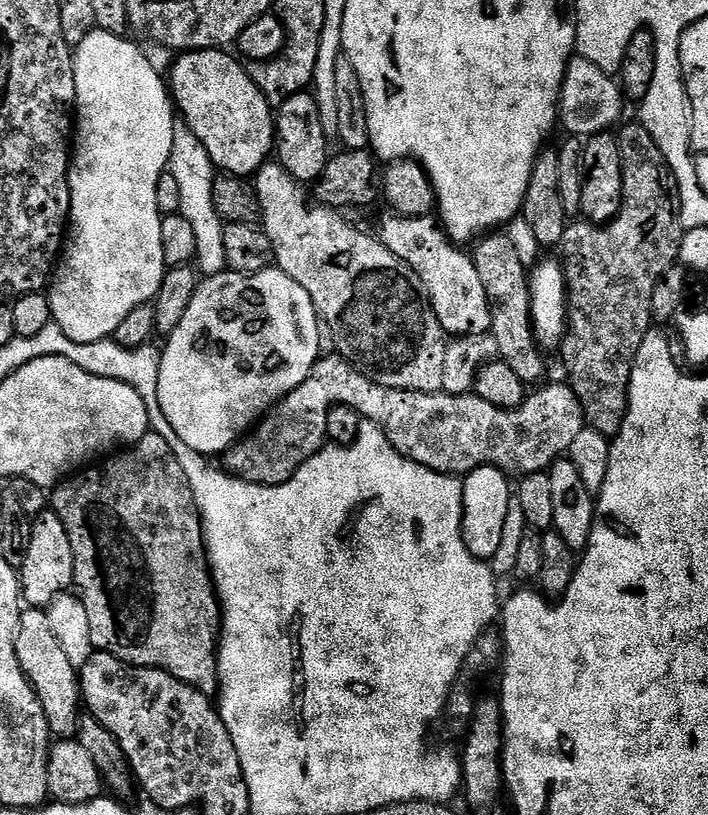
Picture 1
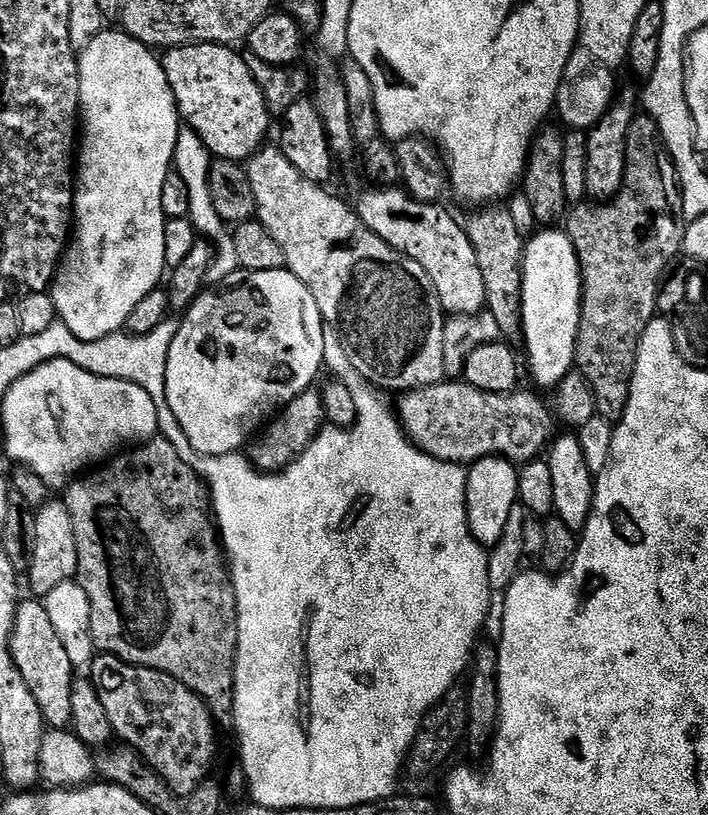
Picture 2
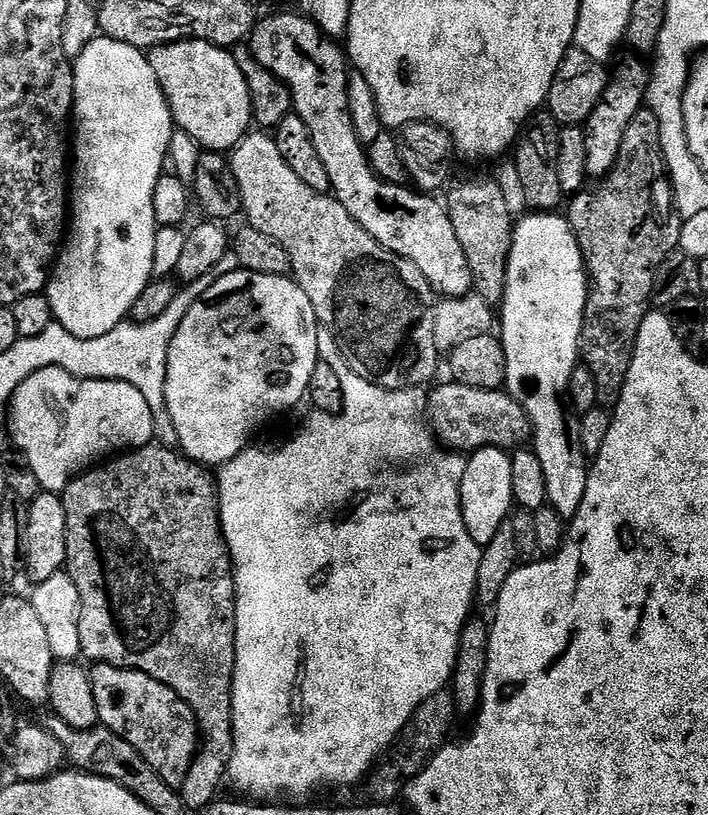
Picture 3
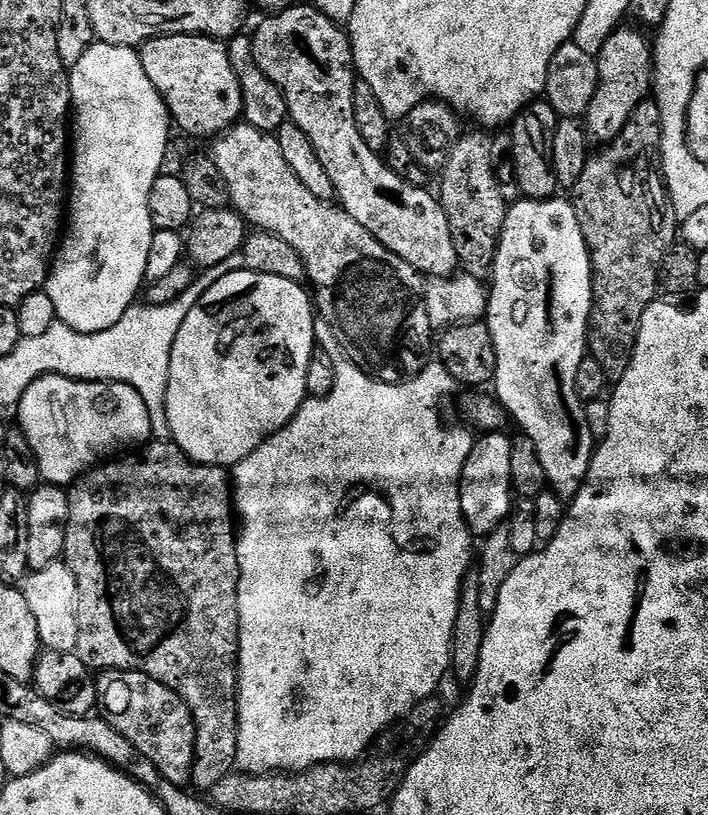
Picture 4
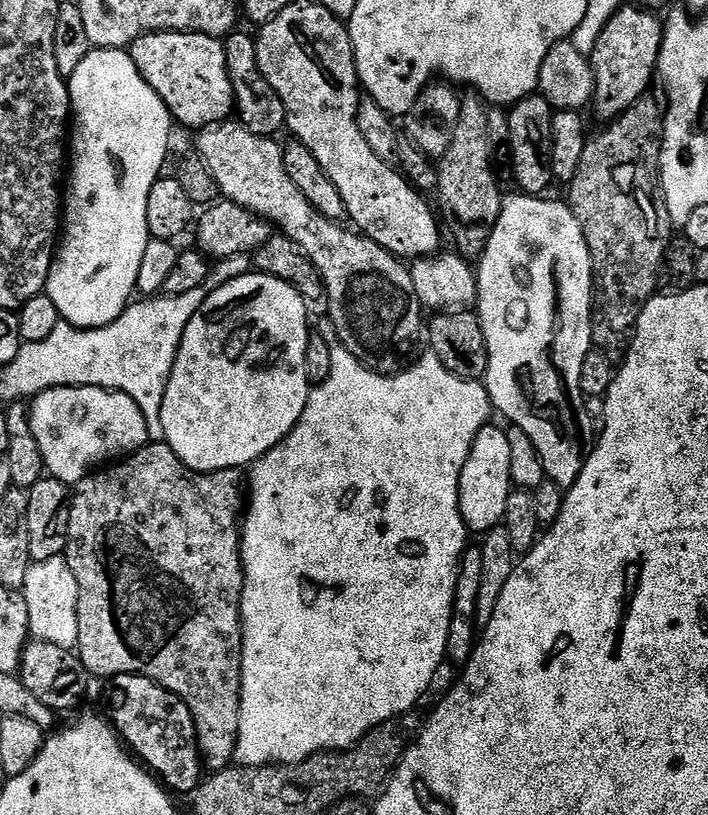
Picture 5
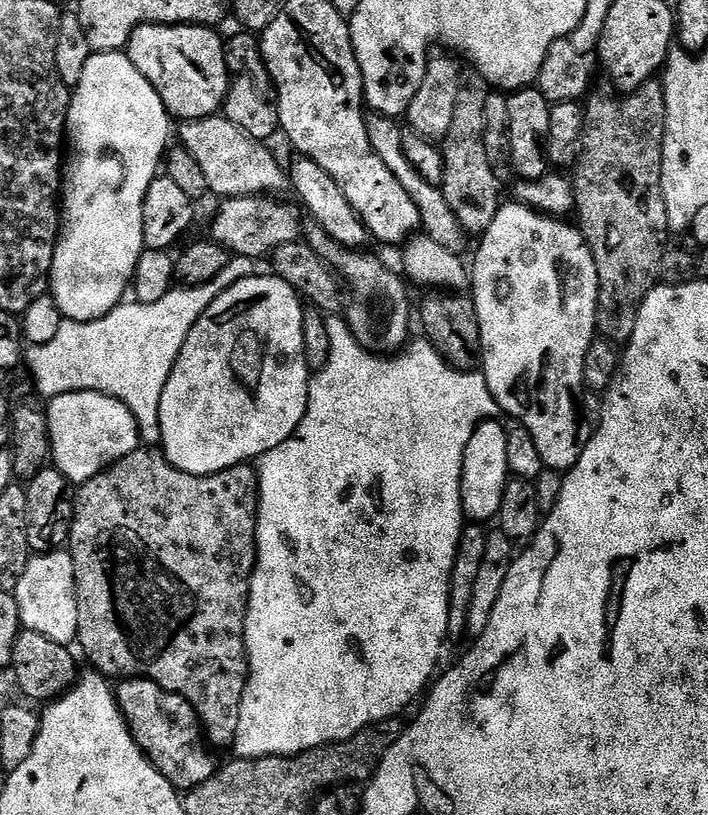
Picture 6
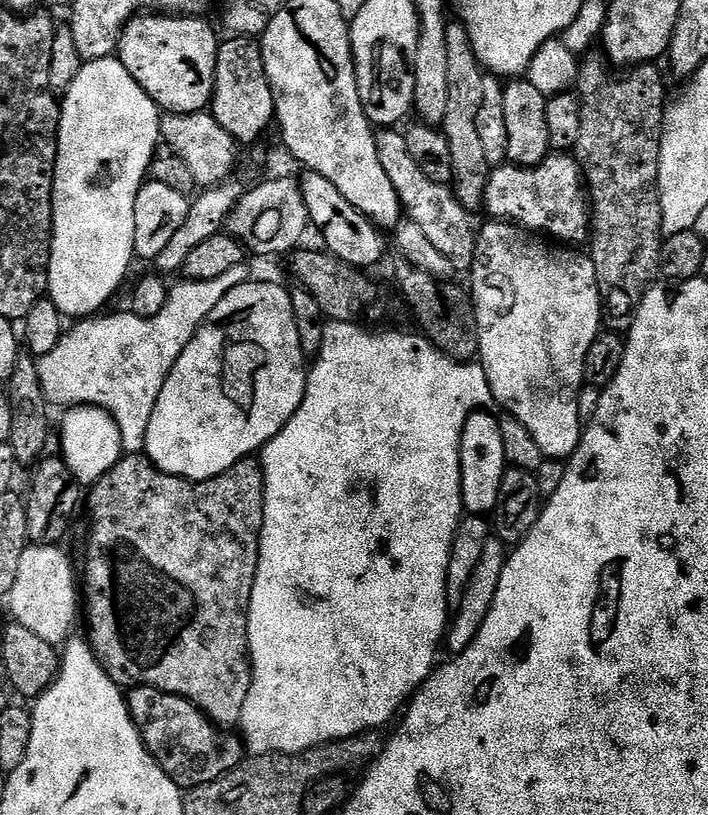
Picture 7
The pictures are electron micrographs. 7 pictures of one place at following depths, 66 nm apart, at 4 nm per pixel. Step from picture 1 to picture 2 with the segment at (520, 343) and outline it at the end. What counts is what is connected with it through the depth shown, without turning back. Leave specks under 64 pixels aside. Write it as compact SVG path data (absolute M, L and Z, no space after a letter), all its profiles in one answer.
M484 206L473 211L469 220L466 220L468 238L474 248L474 258L478 262L478 270L482 272L482 286L486 288L484 303L487 311L494 314L494 322L498 322L501 333L505 337L521 335L522 329L518 323L518 293L520 291L520 265L524 258L525 237L515 229L514 221L504 206Z

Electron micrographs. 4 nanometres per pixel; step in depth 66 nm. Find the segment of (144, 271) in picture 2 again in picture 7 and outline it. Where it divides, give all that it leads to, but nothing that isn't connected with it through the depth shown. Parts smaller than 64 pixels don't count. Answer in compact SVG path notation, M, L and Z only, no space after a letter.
M115 55L107 56L101 60L90 60L80 65L78 78L74 78L68 91L63 93L60 106L60 129L58 130L58 154L56 155L56 165L54 166L54 178L52 179L52 253L48 263L48 298L58 306L61 316L80 320L97 315L108 299L120 288L120 283L128 276L128 267L136 256L134 250L134 202L138 198L138 190L146 182L152 167L152 159L157 148L161 147L162 137L160 134L160 121L162 119L162 110L134 82L130 70L122 66L122 62Z

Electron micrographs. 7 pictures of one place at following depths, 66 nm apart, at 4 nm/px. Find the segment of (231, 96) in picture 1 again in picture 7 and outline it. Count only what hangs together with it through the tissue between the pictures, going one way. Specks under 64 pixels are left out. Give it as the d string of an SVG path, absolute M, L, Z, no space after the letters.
M137 14L125 26L120 35L118 58L126 70L150 94L153 102L165 113L190 114L203 112L212 103L212 91L216 85L216 32L207 19L198 16L170 16L167 14Z

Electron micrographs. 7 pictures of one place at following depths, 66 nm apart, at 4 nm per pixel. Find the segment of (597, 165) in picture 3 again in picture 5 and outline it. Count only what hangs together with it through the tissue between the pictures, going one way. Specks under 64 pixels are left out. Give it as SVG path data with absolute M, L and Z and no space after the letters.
M625 3L606 22L606 30L598 34L598 42L590 57L594 78L596 79L596 93L592 96L591 107L596 108L598 115L604 122L611 122L622 115L634 102L649 95L651 86L657 79L656 67L658 54L662 50L664 26L655 11L641 8L635 3Z

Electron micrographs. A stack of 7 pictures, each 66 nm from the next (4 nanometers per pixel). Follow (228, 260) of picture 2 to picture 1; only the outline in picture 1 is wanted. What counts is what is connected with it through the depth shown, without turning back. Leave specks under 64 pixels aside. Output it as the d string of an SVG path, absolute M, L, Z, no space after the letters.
M177 122L174 126L174 150L170 150L167 171L174 174L178 181L182 202L180 203L179 215L190 222L194 229L196 239L196 266L201 275L205 277L216 275L228 268L226 262L226 246L222 246L222 234L224 233L225 221L214 210L214 182L218 175L218 169L212 163L210 154L206 154L206 146L198 142L198 134L190 130L190 126L183 122Z

